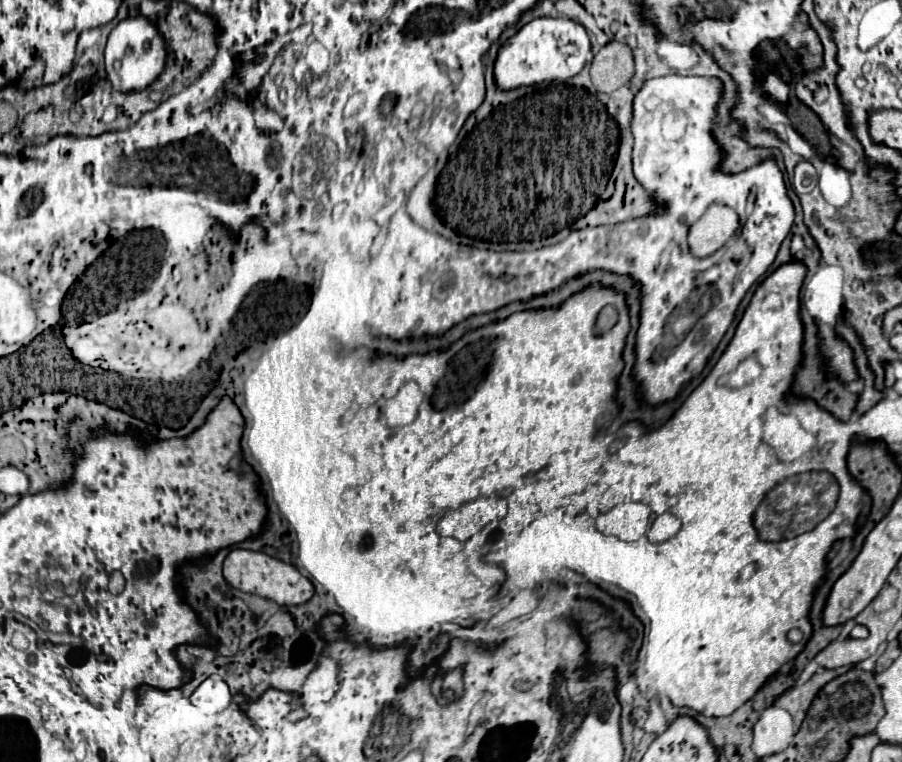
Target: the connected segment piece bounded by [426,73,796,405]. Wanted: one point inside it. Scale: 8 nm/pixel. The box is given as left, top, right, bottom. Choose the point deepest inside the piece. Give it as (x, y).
(672, 119)

